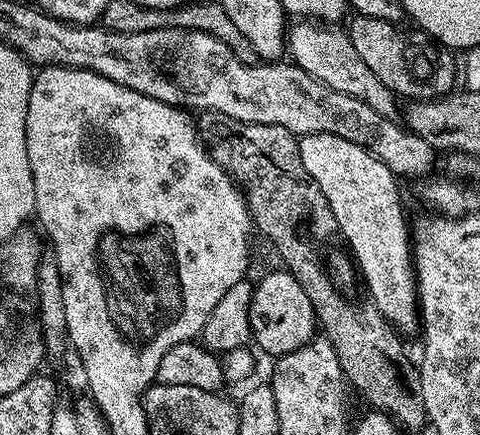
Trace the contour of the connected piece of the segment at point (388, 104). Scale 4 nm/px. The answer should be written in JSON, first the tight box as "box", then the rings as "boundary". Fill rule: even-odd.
{"box":[286,18,399,118],"boundary":[[[302,18],[289,25],[286,33],[286,46],[289,59],[300,70],[304,70],[312,78],[324,82],[332,90],[340,90],[340,94],[348,94],[352,98],[360,98],[360,102],[368,102],[372,110],[391,118],[397,117],[399,97],[394,95],[368,65],[356,54],[356,46],[352,46],[349,35],[338,26],[326,22],[311,22]]]}

